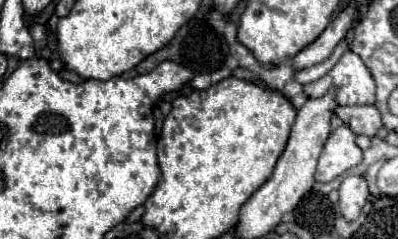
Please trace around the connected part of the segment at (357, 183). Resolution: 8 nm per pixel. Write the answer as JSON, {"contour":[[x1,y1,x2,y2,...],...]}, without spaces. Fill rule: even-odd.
{"contour":[[347,175,341,181,339,207,341,207,341,215,347,221,353,221,359,217,361,207,365,205,367,199,369,199,369,189,367,189,367,181,361,175]]}

